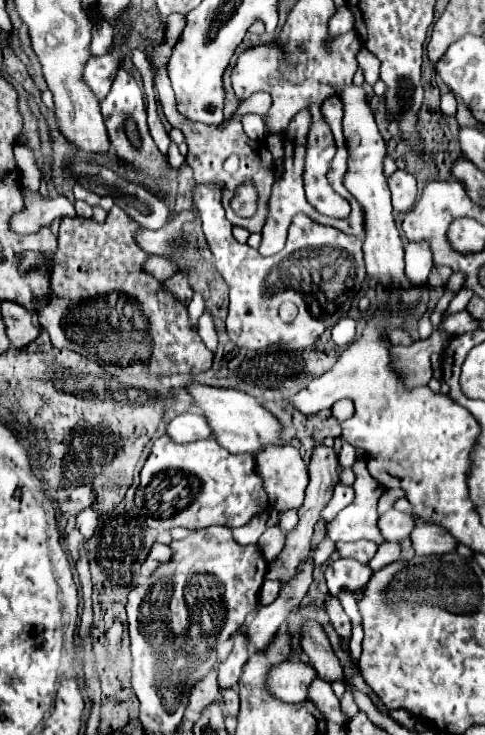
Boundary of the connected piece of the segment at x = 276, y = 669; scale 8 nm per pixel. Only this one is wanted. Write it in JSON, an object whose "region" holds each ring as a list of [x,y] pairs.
{"region":[[[283,661],[271,665],[267,673],[267,691],[285,703],[299,703],[307,699],[307,689],[315,677],[311,665],[301,661]]]}

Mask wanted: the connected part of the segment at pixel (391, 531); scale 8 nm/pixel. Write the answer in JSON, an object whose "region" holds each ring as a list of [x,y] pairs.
{"region":[[[387,511],[379,517],[379,529],[381,529],[381,535],[391,541],[391,539],[405,539],[409,537],[409,533],[413,531],[415,527],[415,521],[407,515],[407,513],[401,513],[401,511]]]}

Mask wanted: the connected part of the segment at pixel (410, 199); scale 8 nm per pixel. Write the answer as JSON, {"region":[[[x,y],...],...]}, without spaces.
{"region":[[[395,171],[391,177],[387,177],[389,189],[391,189],[391,199],[393,199],[393,211],[395,213],[405,213],[411,209],[417,197],[417,187],[415,187],[415,177],[405,173],[405,171]]]}

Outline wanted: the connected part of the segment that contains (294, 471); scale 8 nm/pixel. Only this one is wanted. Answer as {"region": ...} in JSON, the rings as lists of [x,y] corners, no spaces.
{"region":[[[271,445],[271,449],[263,449],[263,453],[255,457],[255,465],[257,465],[257,473],[263,481],[263,489],[269,497],[271,507],[275,507],[277,511],[289,511],[289,509],[299,509],[303,505],[305,487],[309,483],[309,477],[307,477],[307,467],[295,447]]]}

